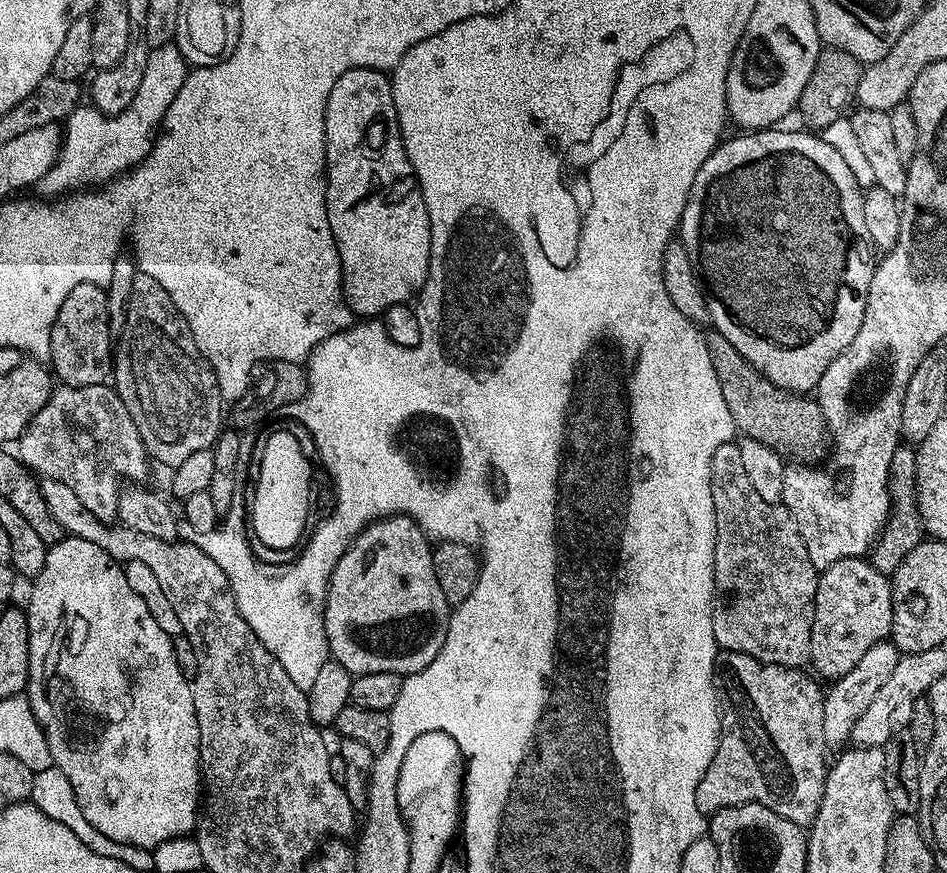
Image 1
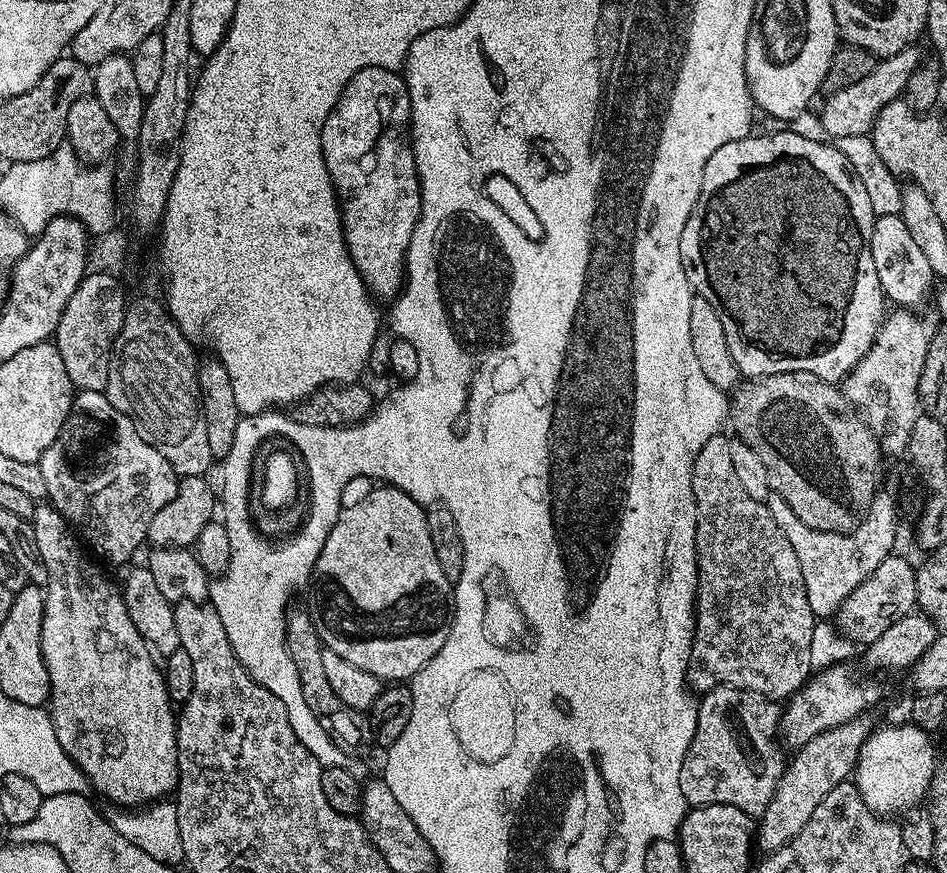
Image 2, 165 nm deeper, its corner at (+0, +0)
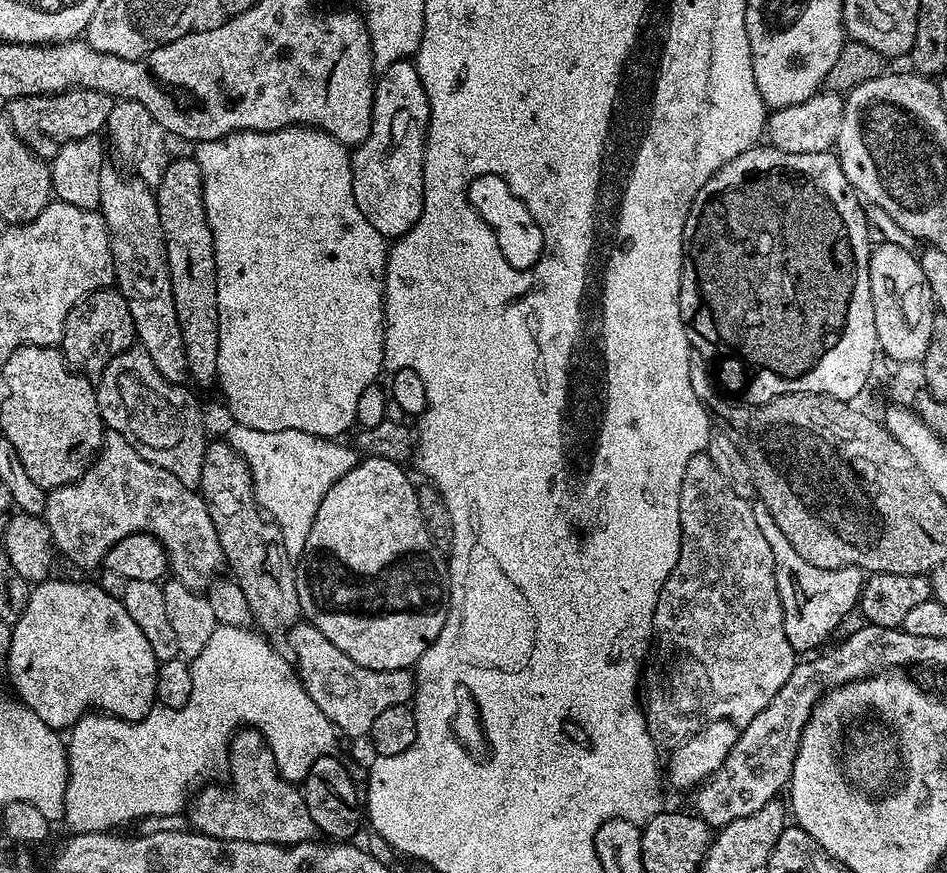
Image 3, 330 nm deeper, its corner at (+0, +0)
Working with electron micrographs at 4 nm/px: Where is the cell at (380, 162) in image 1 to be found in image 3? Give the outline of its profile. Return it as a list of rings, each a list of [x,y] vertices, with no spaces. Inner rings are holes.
[[[396,72],[379,81],[372,105],[372,132],[351,153],[354,194],[368,221],[399,238],[413,231],[424,209],[424,146],[428,131],[428,95],[419,76]]]

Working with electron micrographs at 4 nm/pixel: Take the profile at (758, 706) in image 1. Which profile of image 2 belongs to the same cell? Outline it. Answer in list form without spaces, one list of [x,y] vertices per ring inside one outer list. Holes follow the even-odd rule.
[[[716,684],[704,697],[701,695],[696,733],[680,775],[685,802],[690,806],[738,806],[747,816],[760,818],[774,798],[786,767],[786,756],[780,753],[777,740],[781,715],[779,703],[729,684]]]

